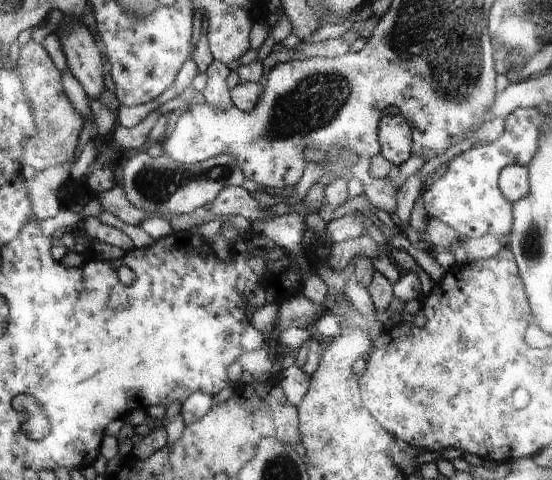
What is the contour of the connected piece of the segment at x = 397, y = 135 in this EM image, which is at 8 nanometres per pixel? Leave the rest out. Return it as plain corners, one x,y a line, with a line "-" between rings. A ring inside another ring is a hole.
401,114
382,116
378,124
378,142
382,156
394,166
401,165
409,159
412,148
409,121

